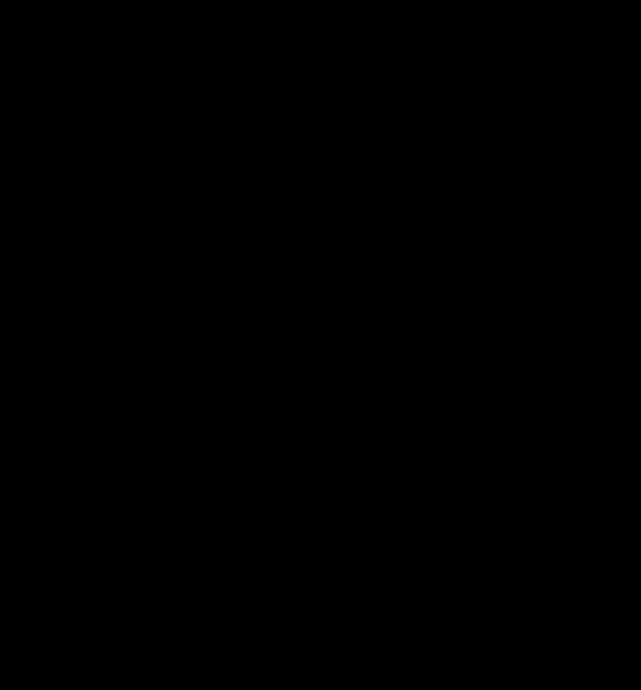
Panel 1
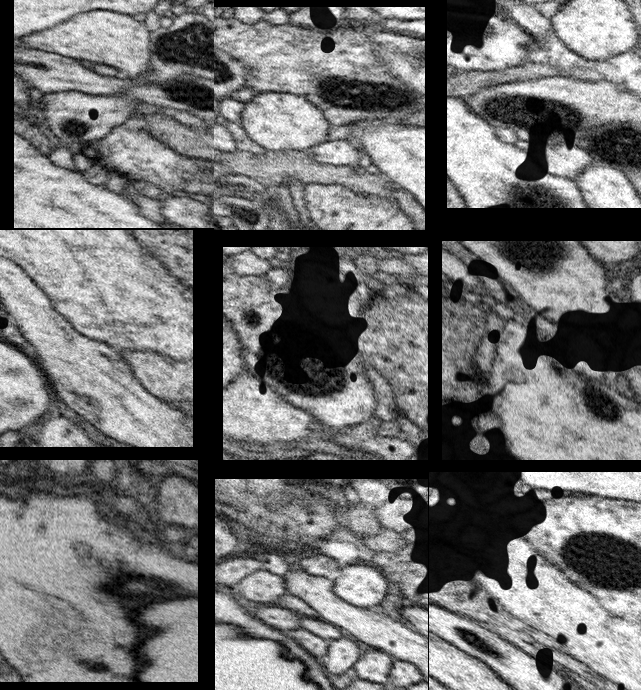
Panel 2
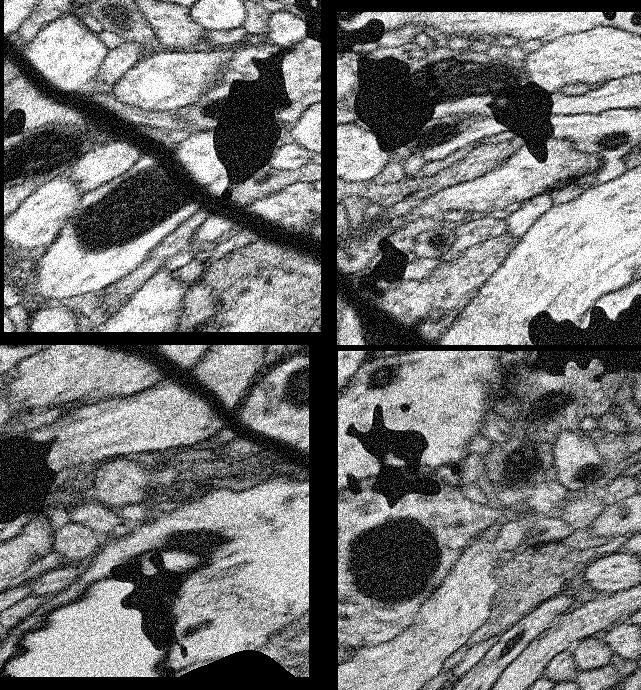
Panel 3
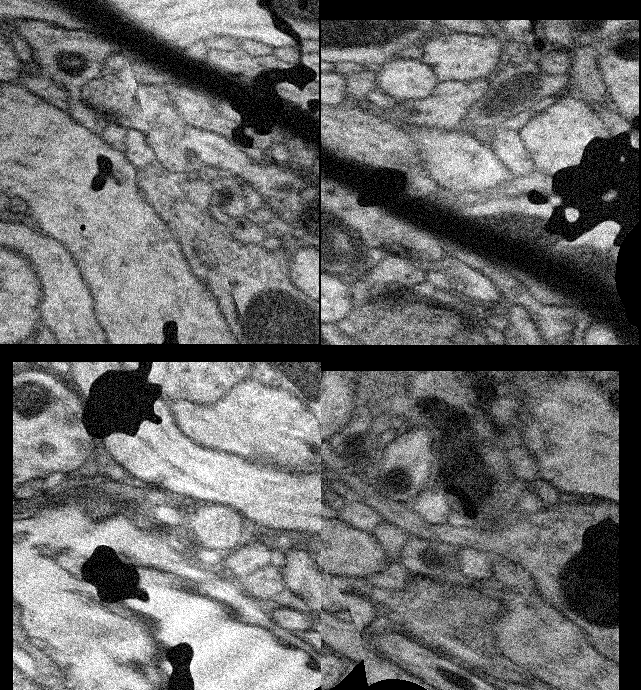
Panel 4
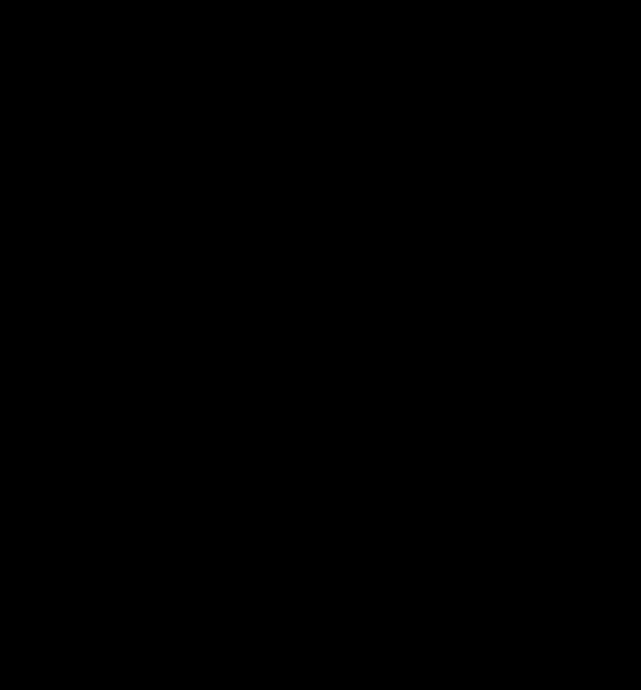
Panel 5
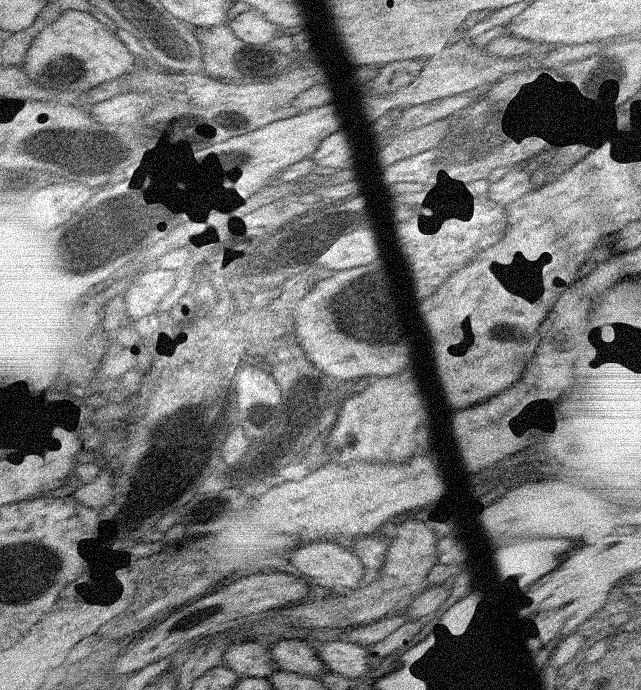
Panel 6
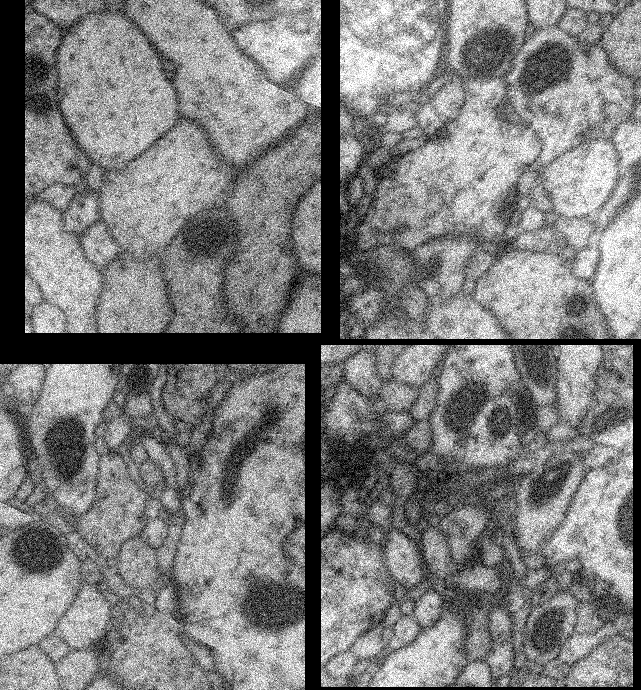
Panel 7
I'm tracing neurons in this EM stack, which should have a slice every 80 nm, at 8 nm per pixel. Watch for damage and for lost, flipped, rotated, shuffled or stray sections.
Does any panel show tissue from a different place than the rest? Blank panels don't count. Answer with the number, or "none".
7

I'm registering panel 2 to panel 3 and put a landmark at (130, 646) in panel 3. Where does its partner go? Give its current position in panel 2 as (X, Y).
(185, 671)

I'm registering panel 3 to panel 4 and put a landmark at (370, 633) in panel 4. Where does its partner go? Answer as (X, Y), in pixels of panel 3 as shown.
(588, 589)

